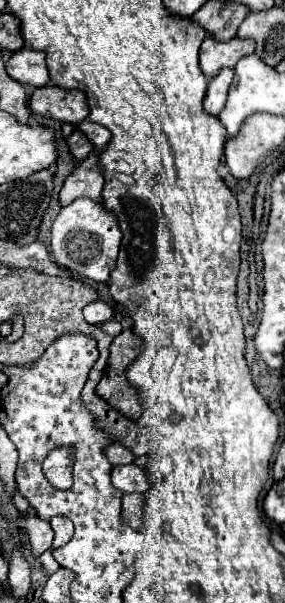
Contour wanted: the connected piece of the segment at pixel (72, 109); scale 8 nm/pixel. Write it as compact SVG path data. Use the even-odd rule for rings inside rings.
M54 85L40 87L30 97L30 109L46 119L80 125L88 117L88 105L82 91L62 91Z

